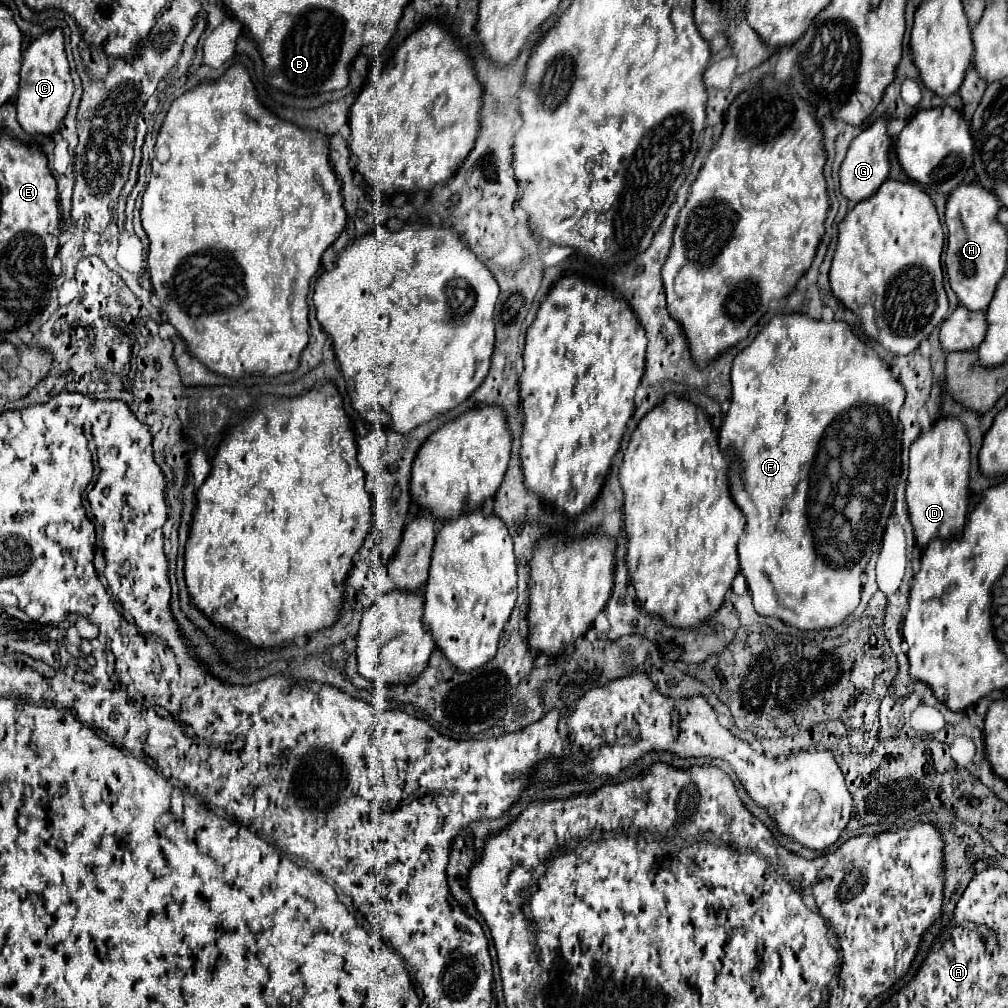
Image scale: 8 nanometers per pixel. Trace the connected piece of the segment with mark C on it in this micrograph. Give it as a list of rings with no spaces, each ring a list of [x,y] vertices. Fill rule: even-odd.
[[[52,29],[38,39],[34,39],[28,49],[22,53],[22,71],[20,71],[20,89],[16,99],[18,123],[30,135],[52,135],[58,131],[62,119],[66,117],[70,99],[74,93],[74,83],[70,77],[70,65],[64,51],[62,29]]]

